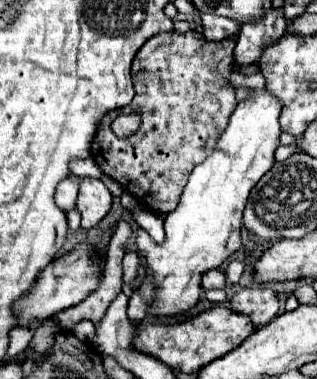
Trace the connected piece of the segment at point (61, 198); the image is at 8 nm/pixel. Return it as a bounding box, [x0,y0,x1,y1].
[55,176,77,212]

